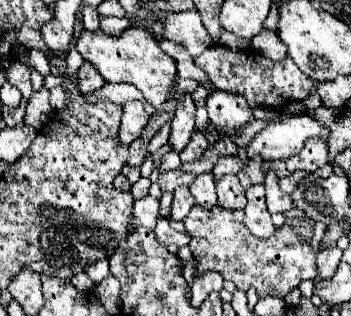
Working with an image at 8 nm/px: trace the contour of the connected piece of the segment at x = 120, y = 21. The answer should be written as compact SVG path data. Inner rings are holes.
M100 18L100 30L110 36L120 36L132 22L128 18Z

